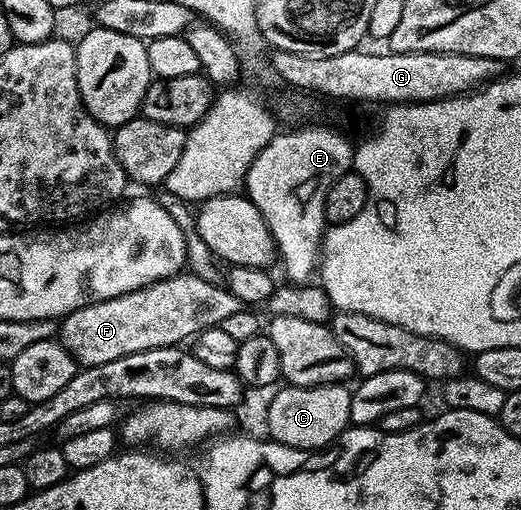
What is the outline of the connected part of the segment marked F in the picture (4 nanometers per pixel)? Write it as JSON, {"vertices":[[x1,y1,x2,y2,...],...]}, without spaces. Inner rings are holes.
{"vertices":[[183,271,116,299,104,299,72,311,61,318,57,340,79,366,112,363,112,359,136,355,136,351,181,346,206,329,221,327,228,315,236,315,236,311,243,309,241,299,232,295,225,284,205,281,190,272]]}

